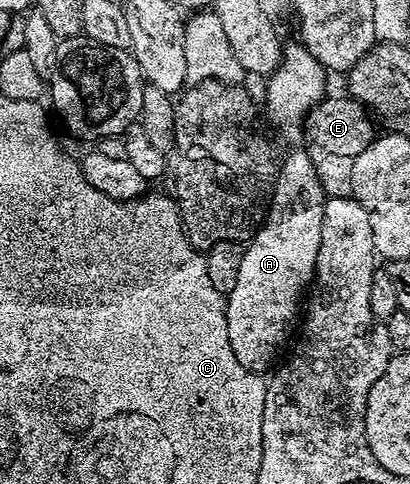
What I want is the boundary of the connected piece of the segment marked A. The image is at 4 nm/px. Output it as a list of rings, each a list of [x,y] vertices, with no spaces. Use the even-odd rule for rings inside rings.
[[[301,149],[287,154],[285,161],[283,157],[277,170],[277,185],[273,189],[273,199],[267,214],[265,237],[254,236],[244,246],[238,281],[235,283],[235,289],[228,293],[225,302],[227,339],[231,339],[231,351],[235,351],[235,359],[239,359],[239,363],[243,363],[247,371],[261,375],[266,372],[264,369],[272,370],[277,352],[284,347],[293,324],[296,321],[298,324],[297,308],[301,305],[301,296],[304,293],[306,296],[315,277],[317,256],[321,246],[321,220],[326,200],[327,196],[317,174],[317,161],[309,158]]]

